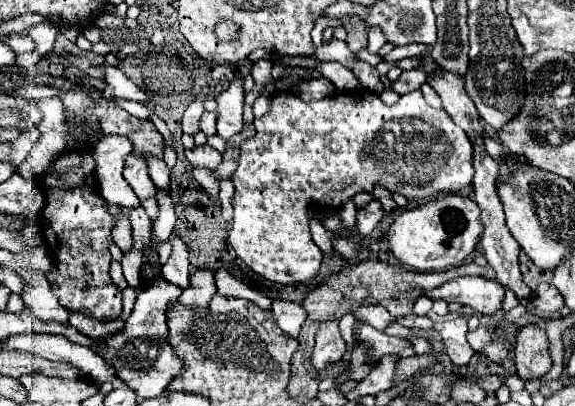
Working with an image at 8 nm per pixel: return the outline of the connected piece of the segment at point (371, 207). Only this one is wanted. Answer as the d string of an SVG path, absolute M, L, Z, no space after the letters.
M372 199L368 205L364 205L362 209L358 209L354 231L360 233L360 235L370 235L372 229L380 223L382 217L384 217L384 209L382 209L380 201Z

